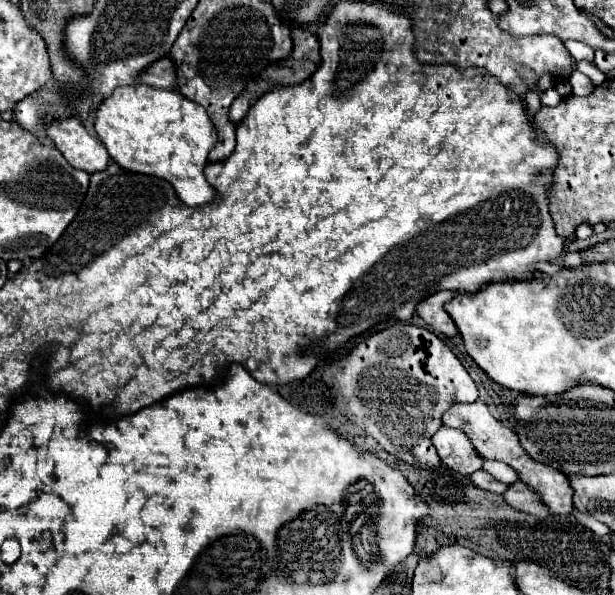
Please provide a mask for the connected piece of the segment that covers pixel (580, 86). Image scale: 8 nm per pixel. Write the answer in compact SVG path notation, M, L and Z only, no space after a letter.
M578 69L570 75L570 83L572 83L574 95L590 95L594 91L594 83L584 73L580 73Z

